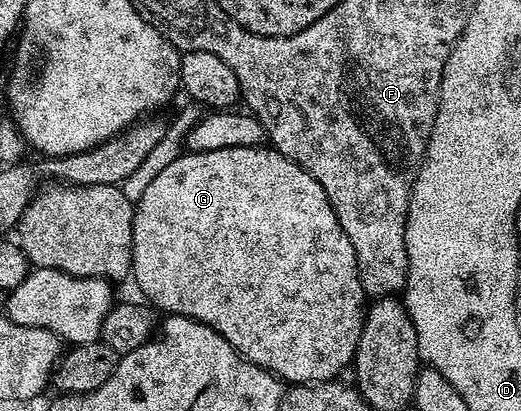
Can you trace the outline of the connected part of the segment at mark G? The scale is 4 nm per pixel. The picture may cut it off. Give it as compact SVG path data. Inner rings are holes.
M272 146L225 148L207 152L183 151L168 166L164 166L164 170L156 174L156 178L152 178L148 190L144 190L144 194L137 200L132 242L132 280L138 283L139 290L147 296L145 299L155 309L163 308L163 313L187 316L199 320L201 324L207 324L209 328L219 332L245 360L267 368L287 385L323 384L325 380L341 377L341 372L351 367L354 351L360 342L364 315L364 293L352 242L348 242L348 234L344 234L336 218L336 210L332 210L332 202L328 202L324 186L320 186L320 182L316 182L316 178L312 178L308 170L304 170L297 162L280 154Z

